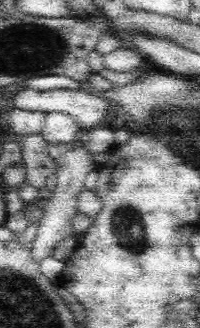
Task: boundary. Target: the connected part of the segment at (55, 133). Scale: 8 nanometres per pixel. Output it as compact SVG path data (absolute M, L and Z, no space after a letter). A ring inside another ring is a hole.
M45 113L41 136L50 145L65 144L76 139L82 133L79 125L66 113Z

